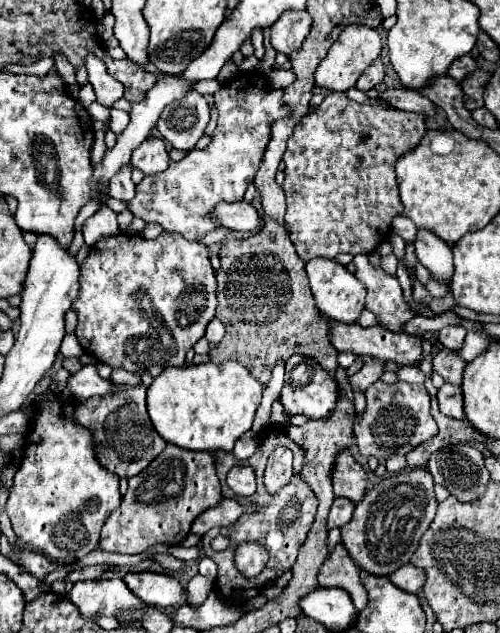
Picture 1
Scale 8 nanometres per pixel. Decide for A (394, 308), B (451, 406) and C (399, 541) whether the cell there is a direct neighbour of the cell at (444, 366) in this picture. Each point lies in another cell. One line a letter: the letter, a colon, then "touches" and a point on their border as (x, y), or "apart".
A: apart
B: touches (453, 383)
C: apart

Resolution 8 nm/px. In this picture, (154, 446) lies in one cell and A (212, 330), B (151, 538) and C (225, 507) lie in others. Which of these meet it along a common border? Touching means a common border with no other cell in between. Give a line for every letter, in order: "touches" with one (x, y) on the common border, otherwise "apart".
A: apart
B: touches (149, 463)
C: apart

